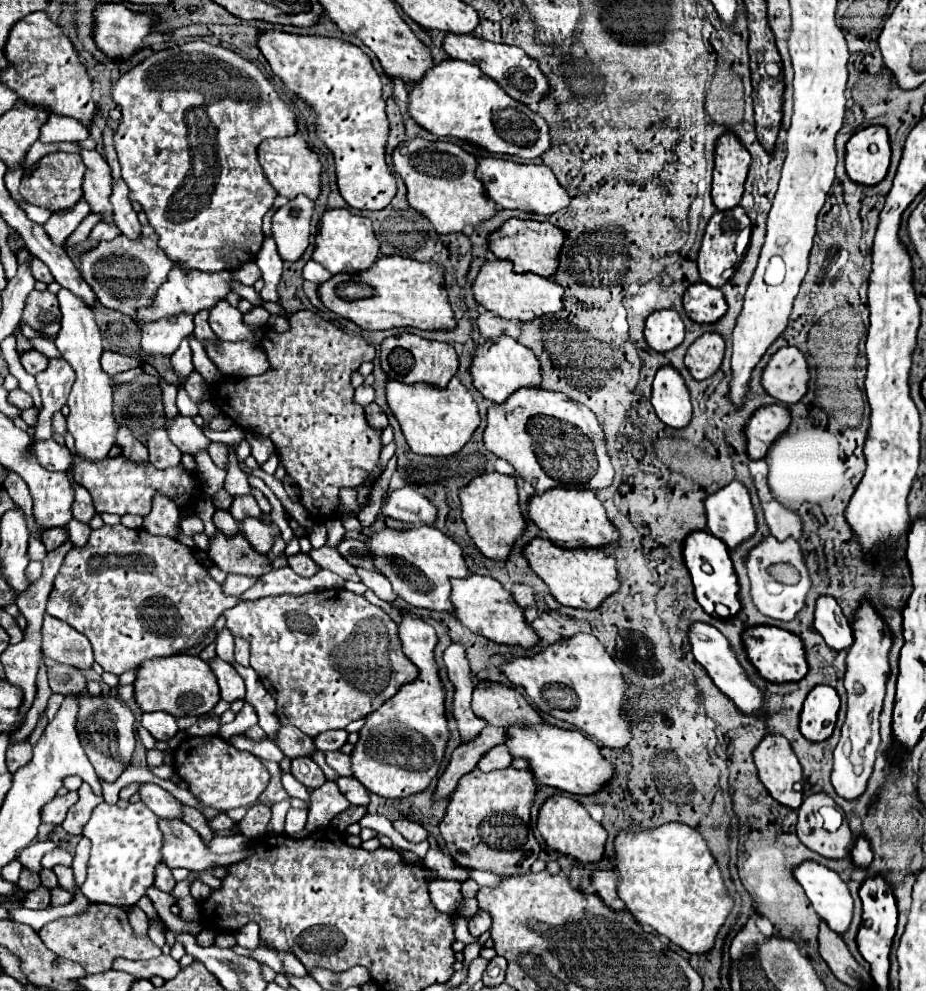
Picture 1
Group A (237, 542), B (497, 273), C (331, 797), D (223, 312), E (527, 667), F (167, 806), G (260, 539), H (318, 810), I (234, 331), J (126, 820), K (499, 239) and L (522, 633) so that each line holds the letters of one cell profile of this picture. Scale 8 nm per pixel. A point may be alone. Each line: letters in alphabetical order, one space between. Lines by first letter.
A
B
C H
D I
E
F
G
J
K
L

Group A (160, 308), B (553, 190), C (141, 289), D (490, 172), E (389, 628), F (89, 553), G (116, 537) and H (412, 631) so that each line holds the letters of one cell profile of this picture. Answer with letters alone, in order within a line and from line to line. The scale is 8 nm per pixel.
A
B D
C
E
F G
H

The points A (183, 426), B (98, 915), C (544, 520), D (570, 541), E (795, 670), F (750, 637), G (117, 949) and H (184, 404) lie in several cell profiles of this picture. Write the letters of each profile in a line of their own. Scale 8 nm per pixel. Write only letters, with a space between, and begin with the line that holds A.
A
B G
C D
E F
H

